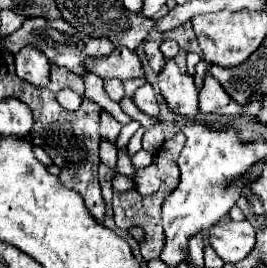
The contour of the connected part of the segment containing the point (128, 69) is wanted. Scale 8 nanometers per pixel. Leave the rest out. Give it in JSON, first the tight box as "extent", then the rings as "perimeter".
{"extent":[89,48,145,80],"perimeter":[[[117,48],[105,60],[89,60],[89,72],[101,76],[103,80],[107,78],[131,80],[131,78],[145,76],[139,54],[129,48]]]}

